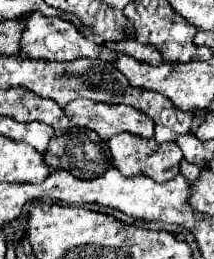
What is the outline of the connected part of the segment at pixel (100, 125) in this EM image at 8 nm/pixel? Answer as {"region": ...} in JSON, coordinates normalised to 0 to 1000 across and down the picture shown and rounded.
{"region":[[[369,382],[322,398],[304,436],[332,444],[332,483],[435,498],[491,544],[575,506],[706,537],[706,459],[612,405],[491,405],[425,382]]]}

